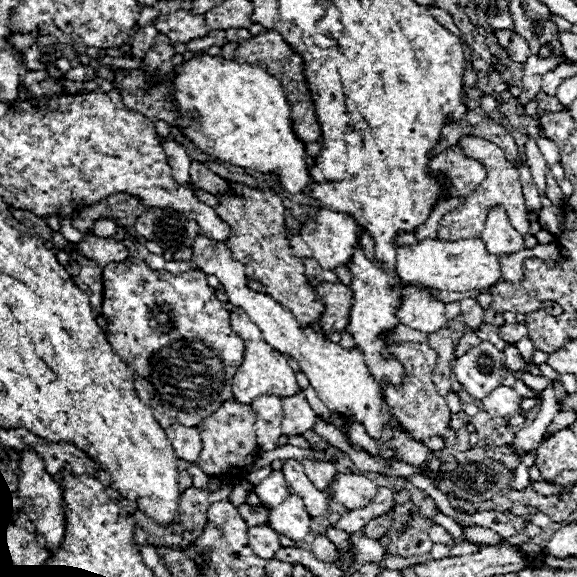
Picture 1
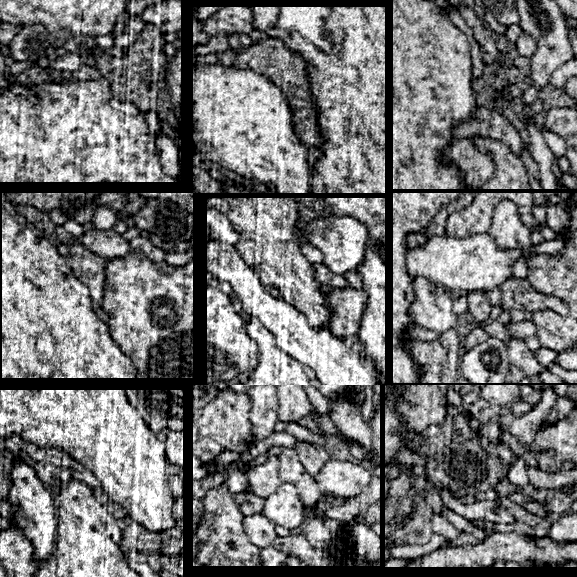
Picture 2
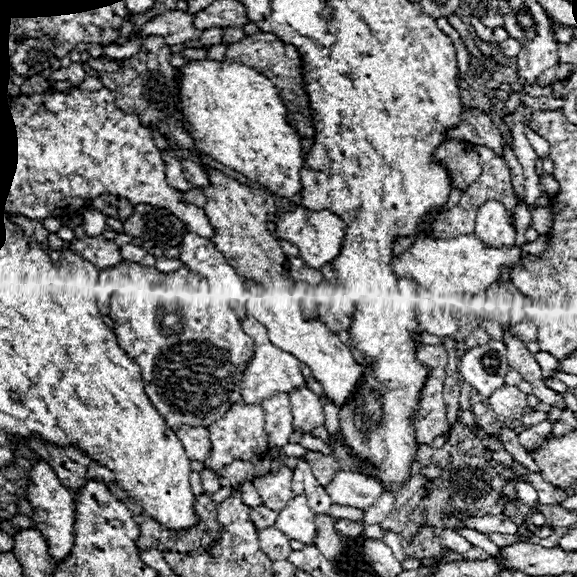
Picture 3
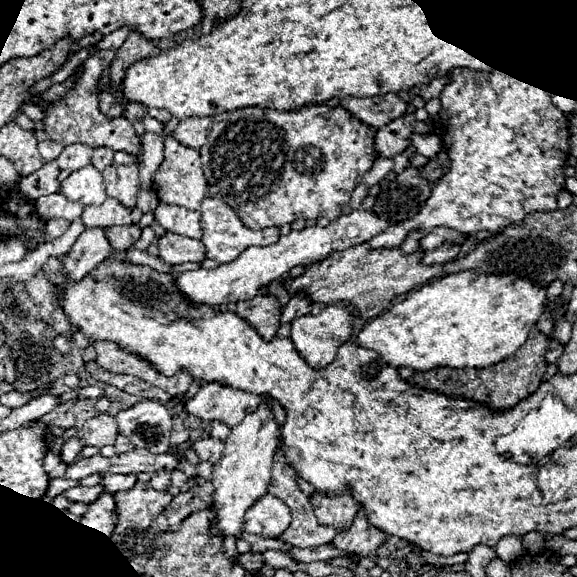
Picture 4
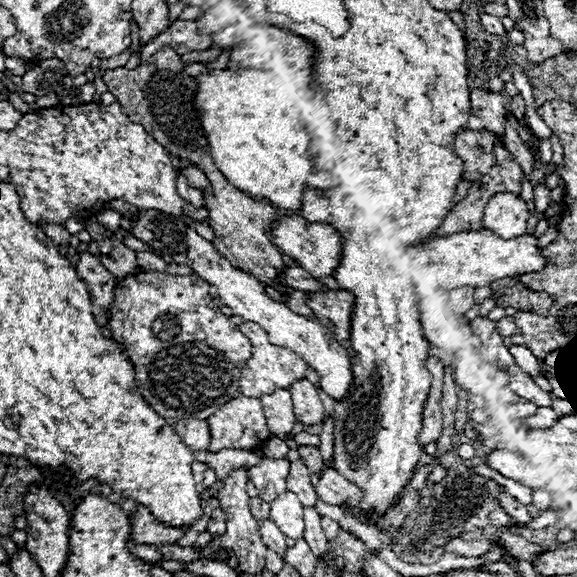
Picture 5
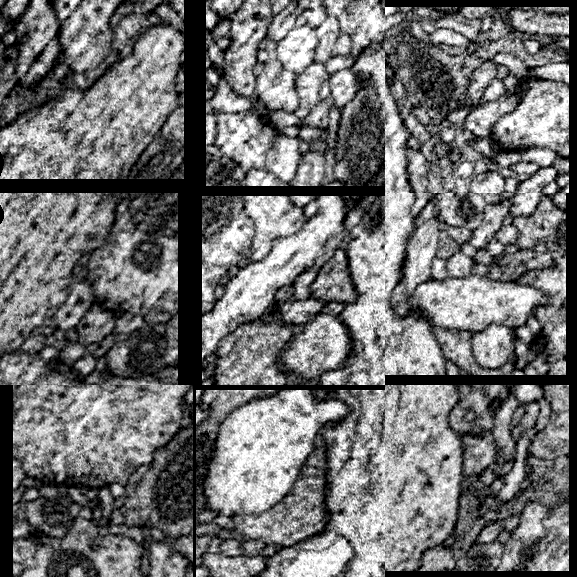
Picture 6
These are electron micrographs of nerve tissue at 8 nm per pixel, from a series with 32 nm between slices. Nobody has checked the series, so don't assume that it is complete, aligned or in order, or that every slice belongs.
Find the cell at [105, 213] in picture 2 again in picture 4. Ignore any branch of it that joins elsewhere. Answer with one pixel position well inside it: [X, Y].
[426, 145]

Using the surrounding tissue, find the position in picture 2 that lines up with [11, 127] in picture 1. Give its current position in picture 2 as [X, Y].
[0, 116]

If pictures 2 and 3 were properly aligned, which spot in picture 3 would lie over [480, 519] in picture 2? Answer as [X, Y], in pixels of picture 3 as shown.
[488, 531]

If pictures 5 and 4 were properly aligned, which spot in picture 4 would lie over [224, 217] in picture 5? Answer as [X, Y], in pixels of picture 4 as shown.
[391, 264]

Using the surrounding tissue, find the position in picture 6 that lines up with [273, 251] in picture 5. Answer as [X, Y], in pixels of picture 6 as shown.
[284, 340]

